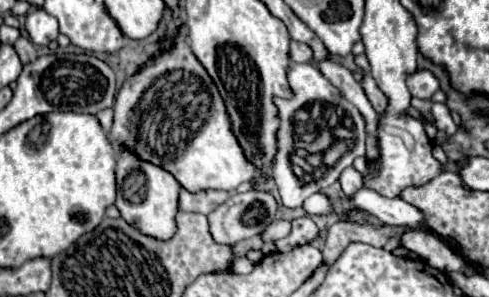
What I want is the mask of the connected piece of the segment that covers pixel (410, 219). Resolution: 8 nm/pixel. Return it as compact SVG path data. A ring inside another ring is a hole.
M361 187L355 195L351 195L347 199L357 209L363 209L363 211L375 215L383 223L389 223L389 225L409 225L409 227L419 227L421 225L423 229L427 229L419 209L415 209L409 203L405 203L403 199L387 199L387 197L379 195L377 191L371 191L367 187Z

